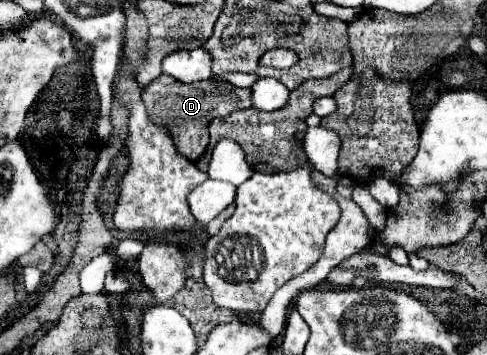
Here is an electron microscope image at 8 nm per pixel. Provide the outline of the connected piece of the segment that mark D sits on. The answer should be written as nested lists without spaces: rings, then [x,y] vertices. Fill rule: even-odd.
[[[162,73],[142,89],[142,101],[146,105],[148,117],[154,123],[164,123],[170,127],[170,135],[180,155],[184,155],[190,161],[196,161],[200,159],[200,155],[208,145],[208,123],[216,117],[226,117],[234,111],[252,107],[252,89],[236,87],[220,79],[208,79],[208,81],[188,85]]]

